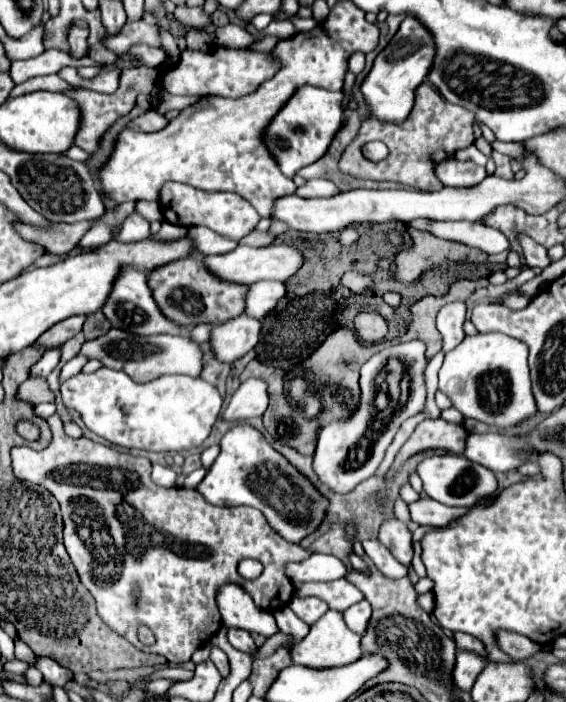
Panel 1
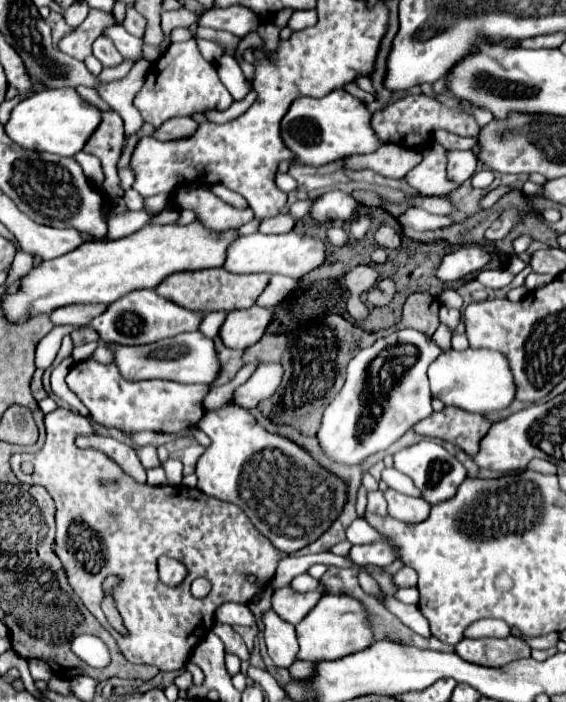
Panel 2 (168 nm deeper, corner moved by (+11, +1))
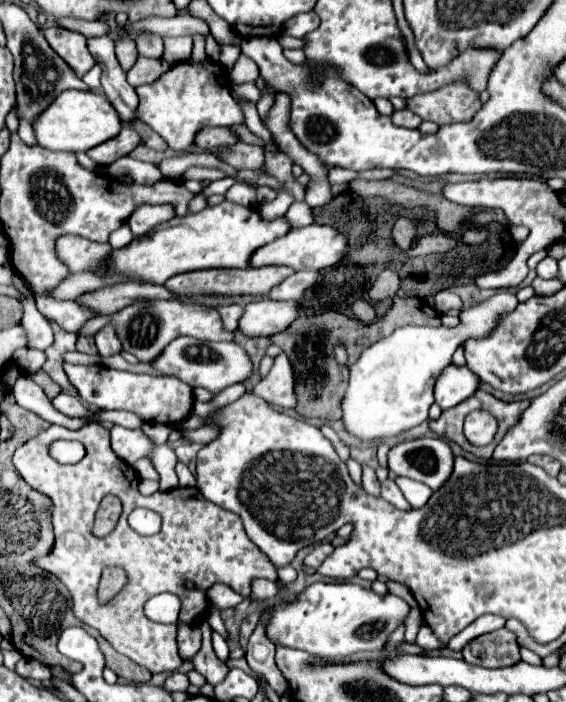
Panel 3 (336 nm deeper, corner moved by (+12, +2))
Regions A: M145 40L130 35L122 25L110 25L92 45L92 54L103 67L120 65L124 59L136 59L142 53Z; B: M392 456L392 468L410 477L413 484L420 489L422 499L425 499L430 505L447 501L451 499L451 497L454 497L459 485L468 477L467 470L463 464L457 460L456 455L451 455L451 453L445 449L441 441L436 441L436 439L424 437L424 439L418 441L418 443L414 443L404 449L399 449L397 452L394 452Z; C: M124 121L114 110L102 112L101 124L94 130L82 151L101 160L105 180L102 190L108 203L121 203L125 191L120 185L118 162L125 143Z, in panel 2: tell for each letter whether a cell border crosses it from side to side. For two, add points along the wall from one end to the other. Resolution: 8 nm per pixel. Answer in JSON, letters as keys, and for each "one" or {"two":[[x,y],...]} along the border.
{"A":{"two":[[102,36],[107,36],[124,58]]},"B":"one","C":"one"}

